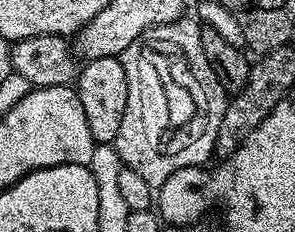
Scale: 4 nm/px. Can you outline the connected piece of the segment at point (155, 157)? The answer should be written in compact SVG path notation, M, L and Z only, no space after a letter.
M137 37L136 43L128 43L120 58L124 75L128 75L128 107L112 144L125 168L136 171L144 183L157 187L166 182L168 175L176 175L184 167L205 166L209 162L206 160L215 156L214 144L228 94L222 88L218 72L211 66L190 75L190 79L200 79L192 93L182 93L184 97L178 97L178 93L162 93L162 87L154 83L158 77L146 69L146 63L138 63L142 51L144 47Z

